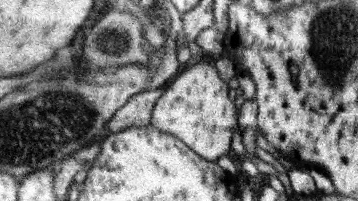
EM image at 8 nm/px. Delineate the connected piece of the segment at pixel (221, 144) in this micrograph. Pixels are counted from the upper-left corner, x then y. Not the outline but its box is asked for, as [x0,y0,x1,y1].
[151,61,238,162]

